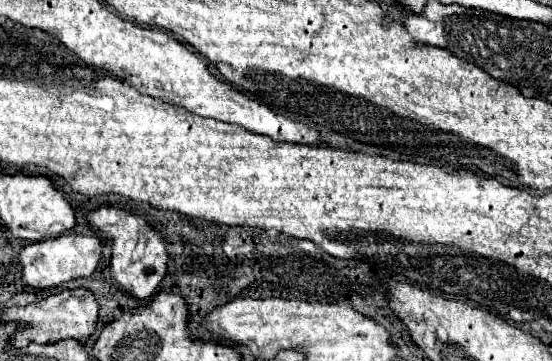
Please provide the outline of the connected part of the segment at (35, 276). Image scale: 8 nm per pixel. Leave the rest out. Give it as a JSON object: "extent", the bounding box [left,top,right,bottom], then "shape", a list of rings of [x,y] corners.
{"extent":[18,234,102,288],"shape":[[[62,234],[58,238],[48,238],[22,248],[18,260],[22,266],[22,282],[34,288],[50,288],[66,284],[68,280],[90,276],[102,258],[102,244],[96,236],[84,234]]]}

